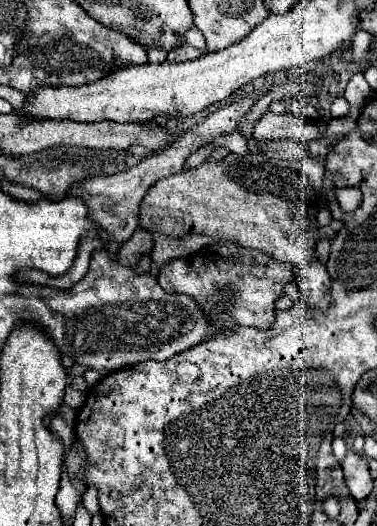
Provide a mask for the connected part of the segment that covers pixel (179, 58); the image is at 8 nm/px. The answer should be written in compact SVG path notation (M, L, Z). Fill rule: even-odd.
M182 43L180 47L176 47L176 49L172 49L172 51L168 53L168 61L182 63L182 61L188 61L188 59L198 59L198 57L202 57L202 55L204 55L204 51L194 49L194 47Z

